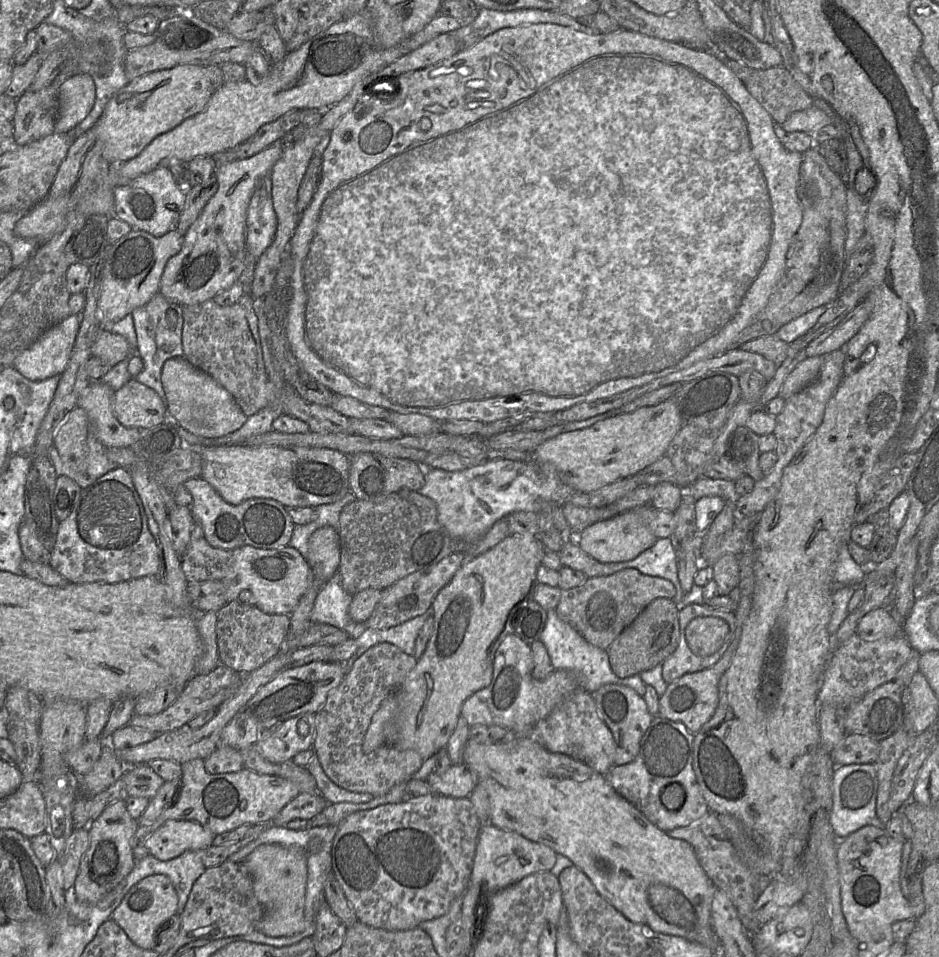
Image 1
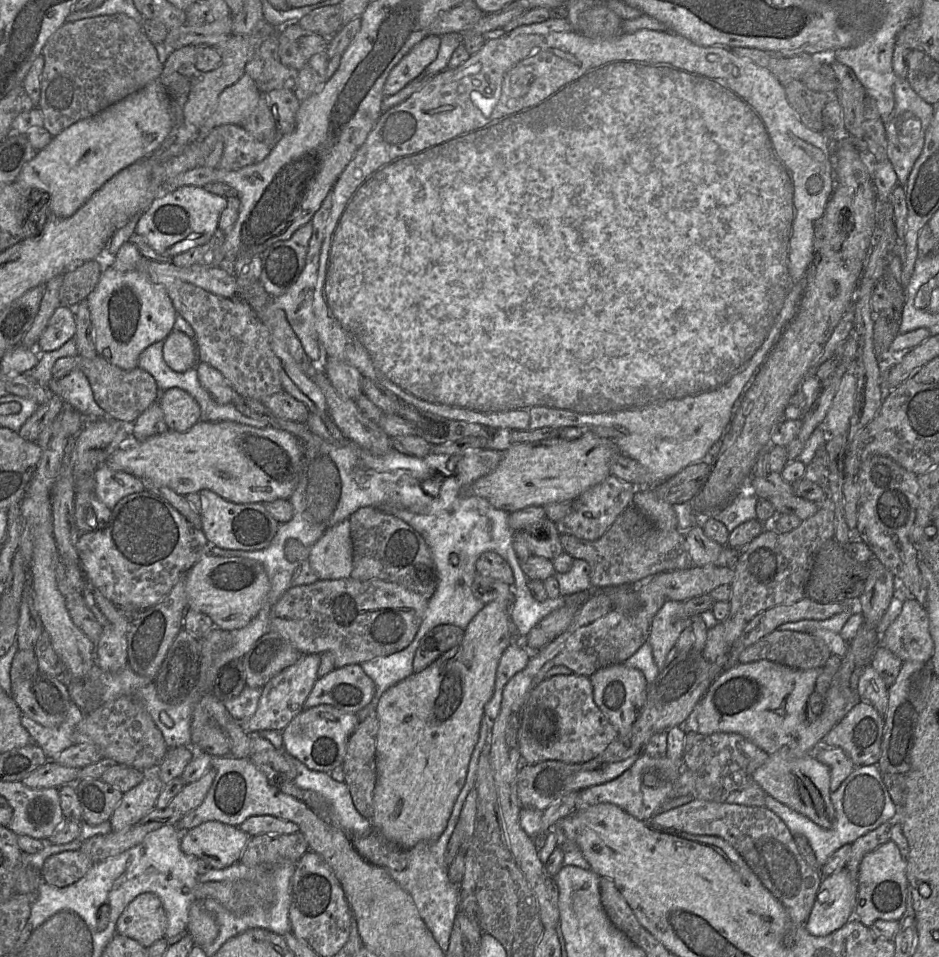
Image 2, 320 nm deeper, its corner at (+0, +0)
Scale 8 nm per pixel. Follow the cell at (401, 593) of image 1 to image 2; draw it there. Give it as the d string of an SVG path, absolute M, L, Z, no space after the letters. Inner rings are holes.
M381 579L317 580L309 585L292 587L280 597L270 613L269 631L279 634L302 655L331 652L335 668L360 665L373 658L388 656L405 649L419 629L428 601L429 599L399 584Z

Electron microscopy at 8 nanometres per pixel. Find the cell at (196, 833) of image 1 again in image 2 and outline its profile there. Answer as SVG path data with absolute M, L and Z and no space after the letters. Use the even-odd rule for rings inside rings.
M208 821L183 832L180 847L185 854L203 859L212 868L224 869L240 861L250 838L251 836L243 832L239 827L218 821Z

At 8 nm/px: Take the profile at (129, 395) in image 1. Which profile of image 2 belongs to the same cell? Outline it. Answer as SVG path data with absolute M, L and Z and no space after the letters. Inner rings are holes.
M180 388L162 392L157 400L168 429L186 432L200 421L201 409L197 401Z

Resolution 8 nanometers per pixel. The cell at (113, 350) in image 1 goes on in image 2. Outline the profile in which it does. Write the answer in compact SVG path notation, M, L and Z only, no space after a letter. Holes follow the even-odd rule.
M79 354L60 358L52 368L52 379L58 380L74 369L79 369L86 375L95 401L107 416L127 425L132 425L146 409L158 400L161 394L154 378L145 370L139 367L123 370L100 355L92 359Z

